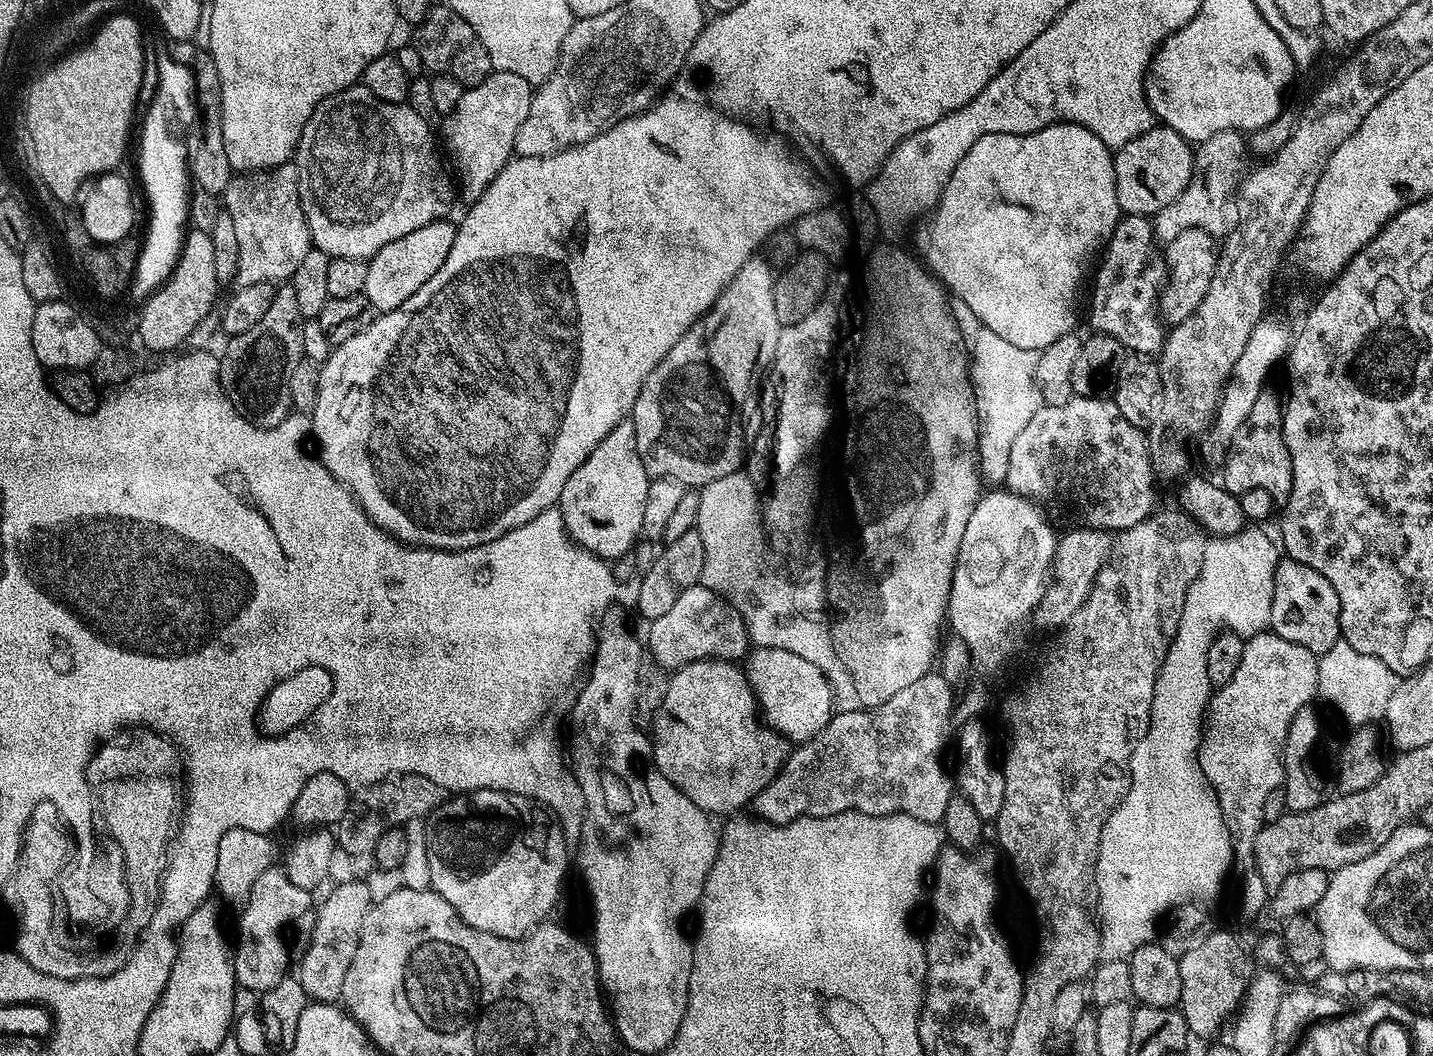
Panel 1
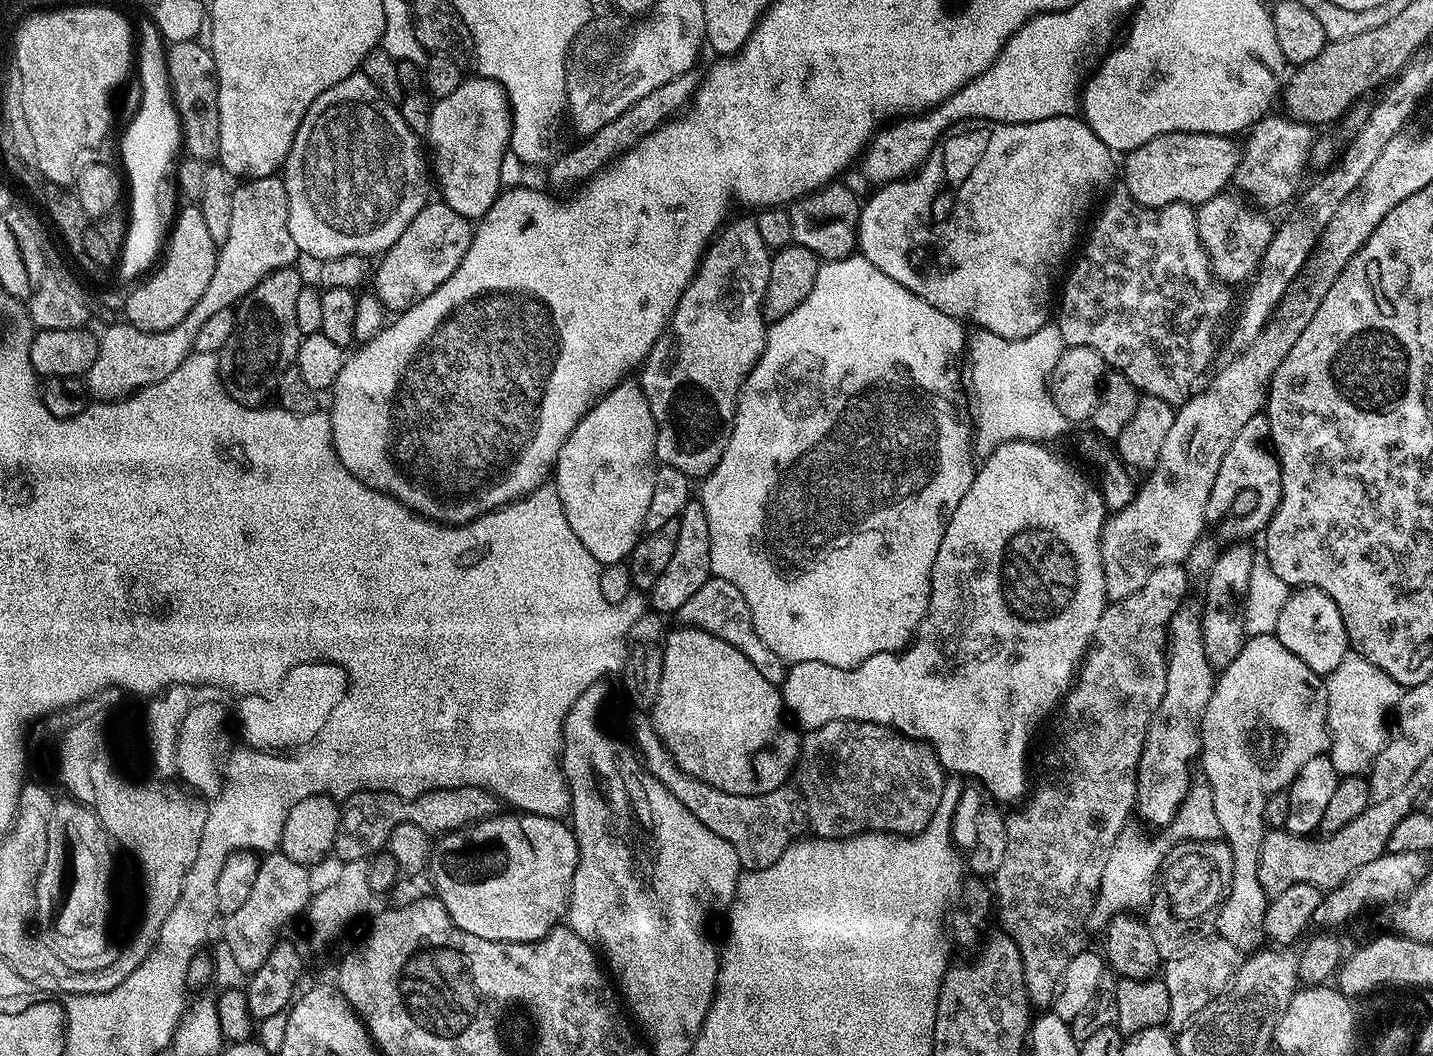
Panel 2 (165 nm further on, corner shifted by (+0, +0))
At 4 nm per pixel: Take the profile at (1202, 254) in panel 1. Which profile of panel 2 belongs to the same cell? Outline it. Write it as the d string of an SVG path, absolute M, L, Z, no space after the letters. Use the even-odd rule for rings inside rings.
M1228 190L1222 191L1199 205L1196 208L1196 221L1198 238L1202 238L1204 248L1208 251L1217 280L1229 286L1237 286L1243 280L1248 282L1253 279L1267 247L1270 246L1274 224L1268 221L1267 211L1253 206L1243 195L1231 196L1230 193Z

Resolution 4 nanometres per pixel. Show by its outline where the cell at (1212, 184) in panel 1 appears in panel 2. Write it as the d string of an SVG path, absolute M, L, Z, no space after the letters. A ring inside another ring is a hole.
M1269 114L1253 124L1247 133L1248 148L1246 144L1236 168L1235 187L1240 187L1237 189L1241 193L1247 194L1264 210L1273 210L1279 204L1286 203L1292 195L1295 197L1298 192L1296 187L1304 176L1304 167L1310 164L1314 143L1312 132L1313 125L1289 119L1284 114Z

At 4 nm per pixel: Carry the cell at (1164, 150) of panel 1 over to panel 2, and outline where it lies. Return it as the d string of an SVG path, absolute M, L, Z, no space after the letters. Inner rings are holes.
M1209 132L1158 134L1123 157L1123 187L1137 202L1151 208L1167 204L1204 204L1233 183L1242 155L1241 145L1234 141L1232 136Z

